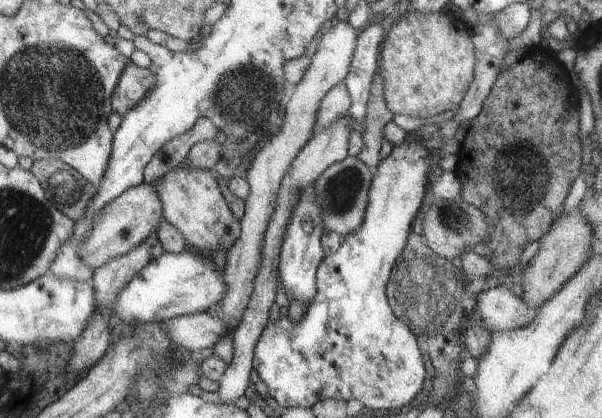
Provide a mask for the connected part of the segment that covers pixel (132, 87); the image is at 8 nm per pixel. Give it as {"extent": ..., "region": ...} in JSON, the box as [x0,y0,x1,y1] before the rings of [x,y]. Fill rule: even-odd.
{"extent":[111,61,156,118],"region":[[[128,61],[111,97],[113,111],[123,118],[128,113],[128,109],[138,105],[154,85],[156,85],[156,77],[150,69],[141,68],[134,62]]]}

